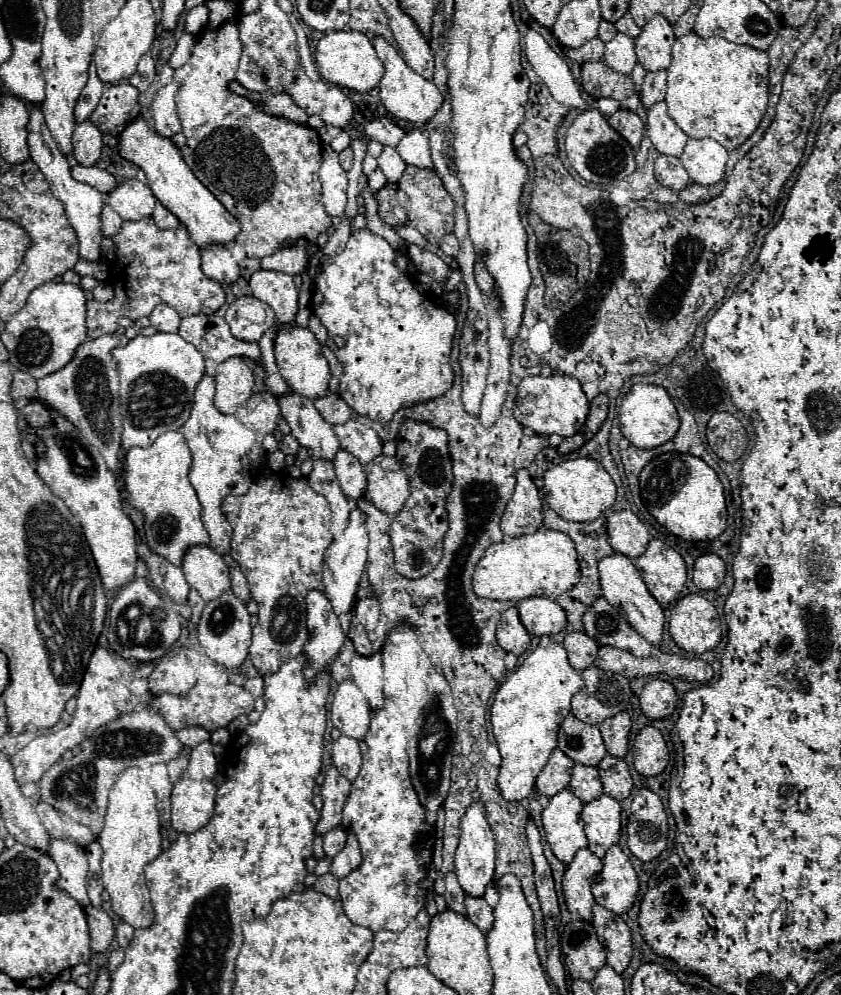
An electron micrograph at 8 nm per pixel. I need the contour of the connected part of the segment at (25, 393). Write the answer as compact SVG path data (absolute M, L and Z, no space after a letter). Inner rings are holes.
M14 372L10 396L14 400L32 400L36 396L36 380L26 372Z

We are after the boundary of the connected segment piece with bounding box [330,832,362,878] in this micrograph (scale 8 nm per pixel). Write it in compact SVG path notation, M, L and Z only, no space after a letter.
M348 832L348 842L346 842L344 850L338 852L338 854L332 858L332 868L330 868L330 872L332 872L336 878L342 878L342 876L350 874L350 870L358 868L360 862L362 862L362 858L360 858L358 838L356 838L356 834Z

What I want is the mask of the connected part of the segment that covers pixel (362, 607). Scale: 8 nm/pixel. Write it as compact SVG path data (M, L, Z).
M368 596L358 600L356 604L356 618L366 630L374 630L380 618L380 602L376 596Z

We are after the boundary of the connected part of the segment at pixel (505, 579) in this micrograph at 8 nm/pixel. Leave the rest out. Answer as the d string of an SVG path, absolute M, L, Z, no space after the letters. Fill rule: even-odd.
M540 528L528 536L504 538L500 544L492 544L472 576L472 588L478 598L486 600L524 600L532 596L556 598L576 586L580 570L576 562L574 542L556 530Z

